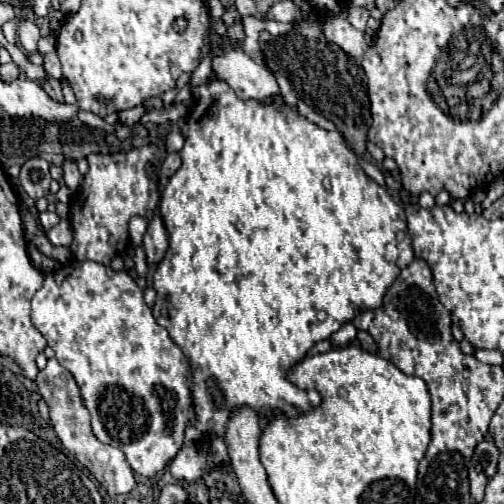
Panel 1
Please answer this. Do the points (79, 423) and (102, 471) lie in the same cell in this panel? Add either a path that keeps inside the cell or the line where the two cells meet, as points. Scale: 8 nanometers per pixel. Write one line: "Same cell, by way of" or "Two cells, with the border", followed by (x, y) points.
Same cell, by way of (99, 469)

